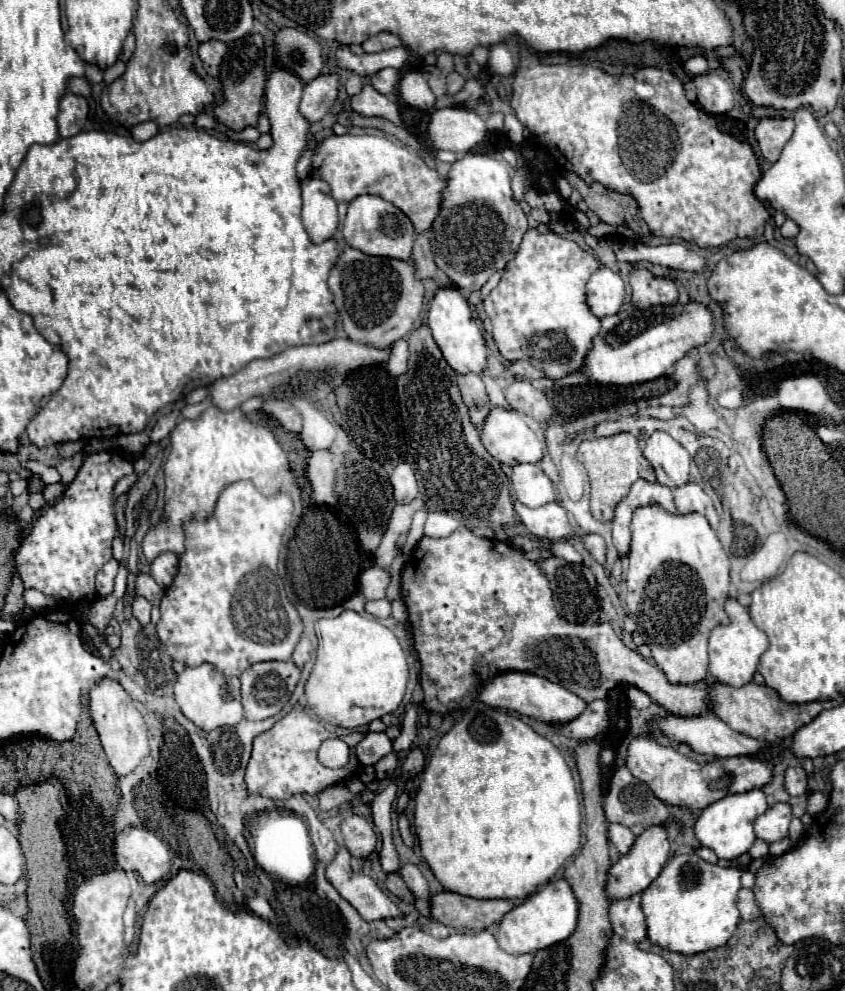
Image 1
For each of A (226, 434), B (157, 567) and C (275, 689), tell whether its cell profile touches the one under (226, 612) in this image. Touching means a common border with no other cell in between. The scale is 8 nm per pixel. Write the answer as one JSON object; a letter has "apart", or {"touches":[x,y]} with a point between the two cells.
{"A":{"touches":[214,507]},"B":{"touches":[175,573]},"C":{"touches":[264,661]}}

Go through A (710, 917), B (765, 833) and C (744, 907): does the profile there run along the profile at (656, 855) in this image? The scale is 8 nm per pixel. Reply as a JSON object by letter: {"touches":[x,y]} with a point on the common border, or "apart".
{"A":{"touches":[657,875]},"B":"apart","C":"apart"}

